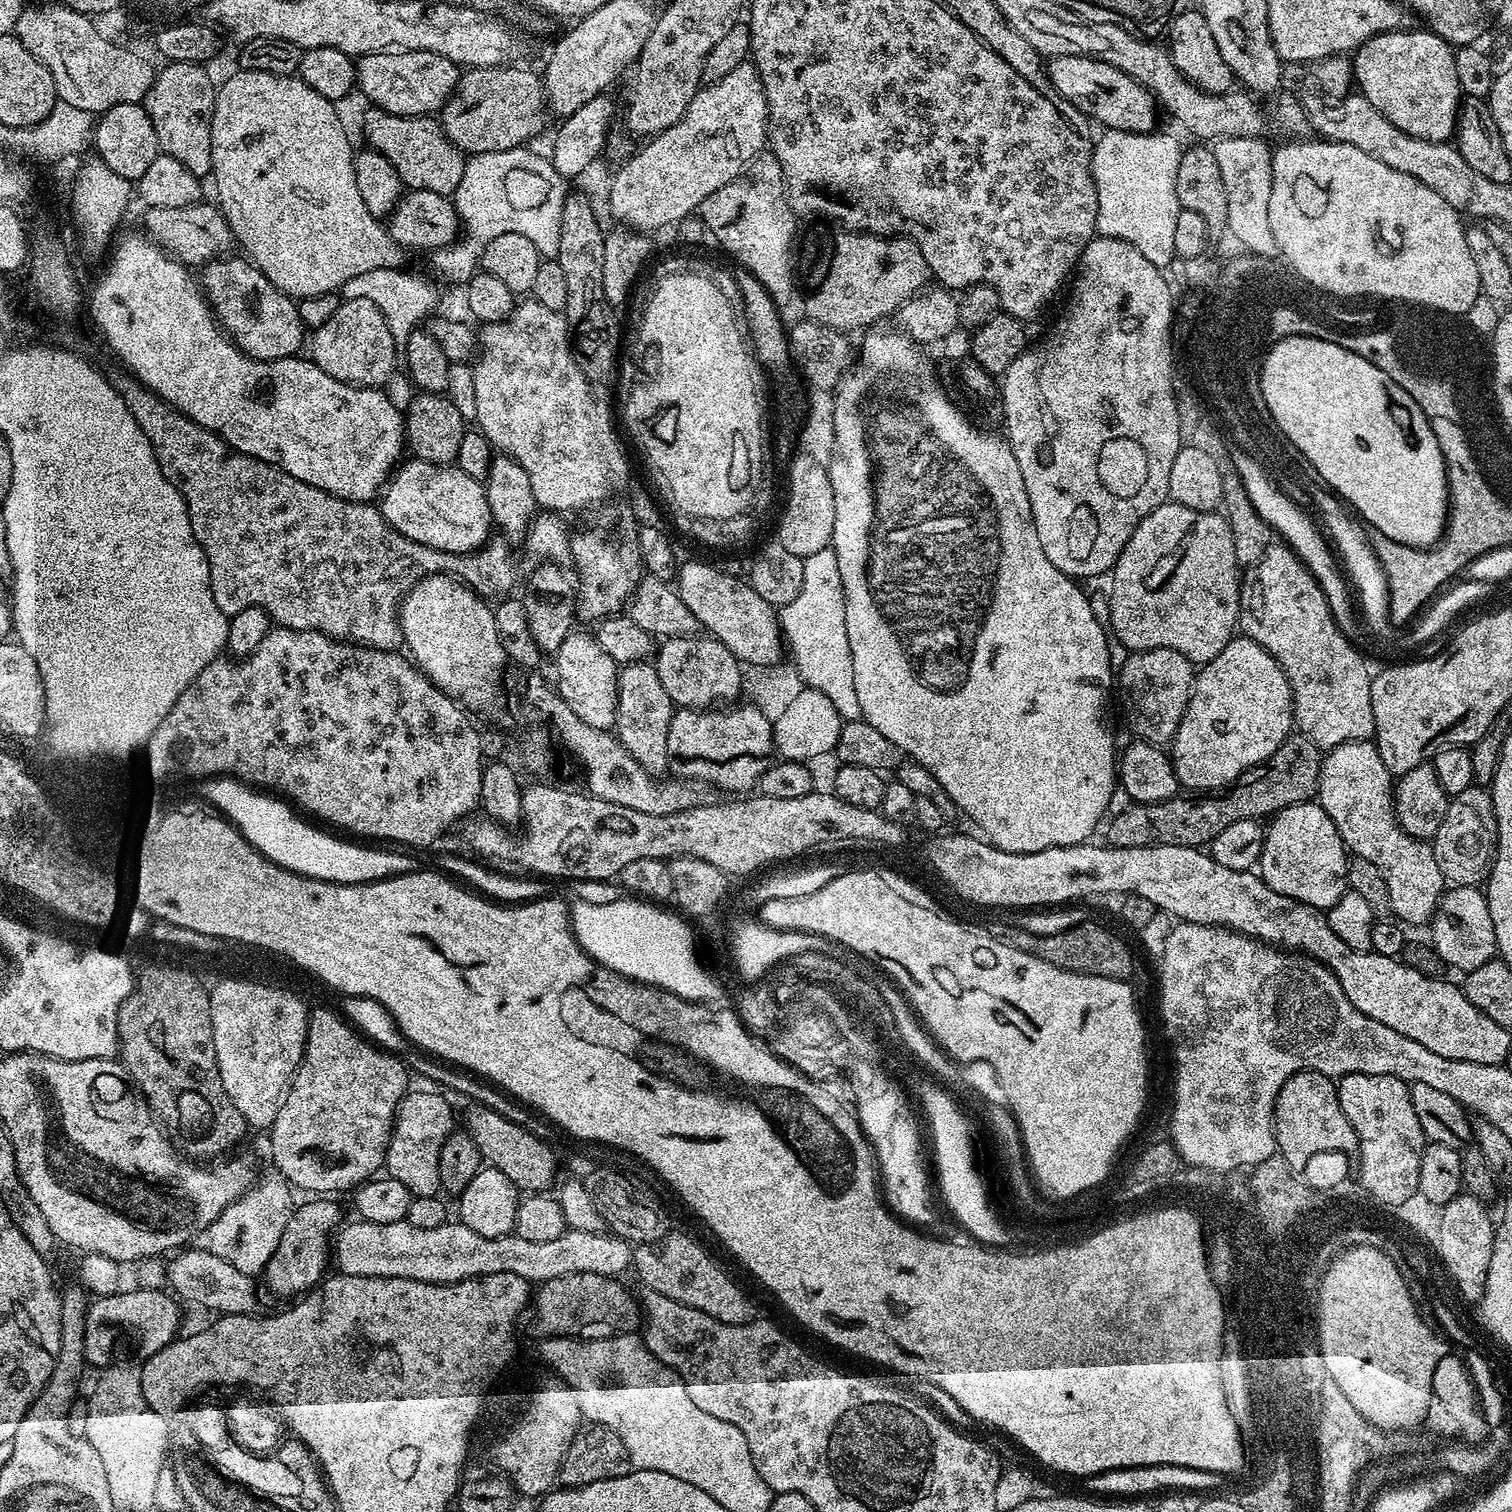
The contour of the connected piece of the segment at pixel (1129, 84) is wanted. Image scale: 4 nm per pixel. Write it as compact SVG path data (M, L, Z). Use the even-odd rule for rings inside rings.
M1053 56L1047 61L1047 64L1046 75L1052 83L1052 91L1057 92L1062 98L1066 98L1066 102L1073 104L1083 116L1088 117L1089 121L1096 123L1097 120L1098 123L1104 124L1100 126L1105 129L1113 128L1123 132L1150 132L1157 127L1156 97L1146 90L1146 86L1142 86L1142 82L1130 78L1130 74L1089 56Z

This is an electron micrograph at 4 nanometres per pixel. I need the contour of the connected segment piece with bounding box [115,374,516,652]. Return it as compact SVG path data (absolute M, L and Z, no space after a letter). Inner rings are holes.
M124 374L121 380L115 381L116 392L126 402L130 414L142 426L142 434L150 438L152 449L156 455L158 466L162 466L162 474L166 474L168 481L176 487L186 501L186 510L190 514L190 526L194 530L194 538L198 538L198 546L206 554L206 562L210 566L210 590L214 594L214 602L218 602L218 610L222 614L231 617L238 614L238 610L246 610L250 606L258 606L266 610L266 614L272 619L273 625L281 628L293 628L294 630L310 630L311 632L321 632L331 636L334 640L342 640L353 644L364 644L368 648L377 648L383 652L397 651L404 644L404 636L400 633L400 602L404 596L412 589L412 585L421 576L455 576L462 584L467 584L473 592L485 598L499 597L501 594L508 594L512 588L512 579L516 576L516 568L512 565L512 556L508 553L508 544L504 540L489 539L483 548L475 552L443 552L434 550L425 544L414 542L398 530L394 530L384 520L379 507L372 502L357 502L354 500L343 500L326 490L318 490L318 486L310 486L290 474L286 474L283 468L275 464L267 464L253 456L247 456L236 451L235 448L228 447L228 443L216 435L215 432L206 430L198 426L191 418L179 412L177 408L168 404L161 396L156 396L149 388L144 387L135 376Z

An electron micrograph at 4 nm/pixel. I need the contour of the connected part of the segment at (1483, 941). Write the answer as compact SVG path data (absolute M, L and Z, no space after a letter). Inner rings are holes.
M1452 886L1440 897L1436 913L1432 915L1430 943L1444 959L1449 969L1457 968L1460 974L1473 972L1478 966L1490 962L1497 955L1494 922L1490 922L1488 897L1476 886Z

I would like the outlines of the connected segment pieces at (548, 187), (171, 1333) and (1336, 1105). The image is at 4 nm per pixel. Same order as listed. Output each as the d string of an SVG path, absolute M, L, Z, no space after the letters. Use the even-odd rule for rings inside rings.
M521 146L501 152L477 152L465 159L462 182L458 182L454 193L454 203L462 225L462 235L455 243L448 244L444 248L437 248L430 256L433 266L446 279L467 282L473 272L477 271L482 250L490 242L494 242L498 234L511 232L523 234L525 238L530 238L530 242L534 242L534 246L538 246L541 257L555 258L558 254L560 215L568 200L570 188L569 185L564 185L567 184L565 177L556 173L556 167L547 155L539 156L530 149L531 147Z
M132 1288L129 1292L117 1290L109 1296L95 1297L89 1303L86 1314L85 1361L89 1365L109 1363L108 1351L112 1348L112 1331L115 1328L125 1332L140 1347L141 1357L144 1358L153 1356L155 1352L161 1352L167 1344L177 1339L181 1331L179 1330L181 1305L175 1295L164 1292L159 1292L156 1288Z
M1299 1072L1284 1083L1282 1090L1278 1090L1272 1115L1272 1123L1276 1125L1276 1147L1278 1154L1288 1163L1293 1173L1303 1173L1304 1167L1308 1165L1310 1158L1314 1158L1314 1154L1341 1152L1344 1157L1352 1158L1359 1153L1358 1134L1354 1126L1350 1126L1346 1114L1342 1114L1342 1102L1338 1102L1336 1085L1337 1081L1333 1077L1321 1072Z

